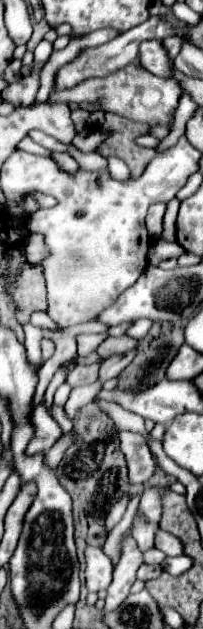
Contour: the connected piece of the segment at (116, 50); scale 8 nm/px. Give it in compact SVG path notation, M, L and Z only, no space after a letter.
M149 18L147 22L143 22L141 26L135 26L123 34L119 34L117 38L113 38L111 42L99 46L99 48L91 48L91 50L85 50L83 54L79 54L73 62L69 62L67 66L63 66L57 74L57 80L55 80L55 90L65 90L65 88L73 88L77 84L81 84L83 80L89 80L89 78L103 78L111 72L117 72L121 70L121 66L127 66L129 62L135 60L135 54L137 54L137 48L139 48L139 42L145 42L145 40L151 40L151 38L167 38L167 36L175 36L177 32L165 24L163 20L159 18Z

